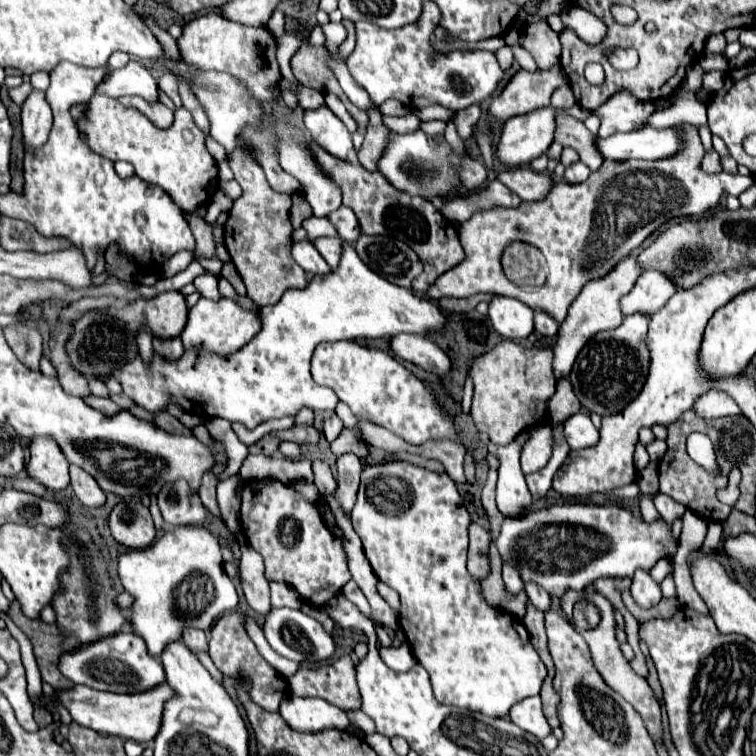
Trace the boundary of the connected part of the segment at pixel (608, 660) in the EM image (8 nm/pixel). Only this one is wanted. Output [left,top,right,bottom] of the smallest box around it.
[560,588,662,738]

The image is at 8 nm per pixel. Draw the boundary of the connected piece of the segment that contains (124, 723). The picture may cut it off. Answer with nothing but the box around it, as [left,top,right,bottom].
[56,684,176,744]

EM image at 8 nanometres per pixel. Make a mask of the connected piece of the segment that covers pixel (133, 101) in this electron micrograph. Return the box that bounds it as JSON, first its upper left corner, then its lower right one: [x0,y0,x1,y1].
[120,96,172,128]

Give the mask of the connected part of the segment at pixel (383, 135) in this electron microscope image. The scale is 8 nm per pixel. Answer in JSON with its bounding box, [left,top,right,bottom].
[358,110,392,172]

